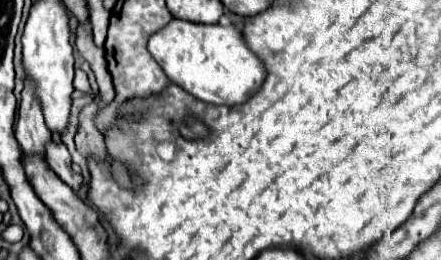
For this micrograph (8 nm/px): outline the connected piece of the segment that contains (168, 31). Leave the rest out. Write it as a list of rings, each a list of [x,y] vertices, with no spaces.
[[[173,18],[167,26],[151,34],[147,50],[169,80],[177,82],[193,96],[209,104],[243,104],[261,88],[265,80],[265,68],[261,60],[249,52],[241,32],[233,24],[195,24]]]

